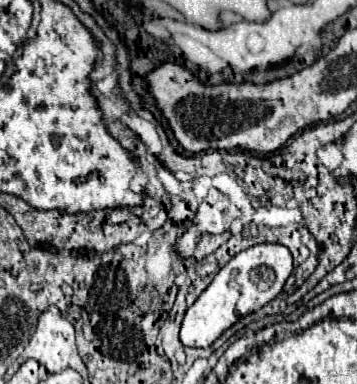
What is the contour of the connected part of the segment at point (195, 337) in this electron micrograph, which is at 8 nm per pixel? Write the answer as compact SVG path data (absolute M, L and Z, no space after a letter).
M255 244L239 254L235 254L207 286L207 290L197 298L193 306L187 308L181 324L183 346L209 348L225 330L229 330L239 318L249 316L263 308L267 302L277 298L293 272L293 256L283 244Z

